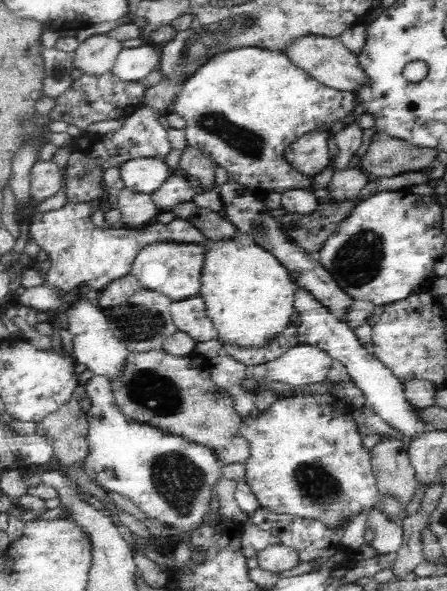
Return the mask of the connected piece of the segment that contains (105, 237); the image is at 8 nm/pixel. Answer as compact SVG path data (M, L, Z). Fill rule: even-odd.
M96 202L84 204L65 204L57 210L35 211L30 217L29 238L49 256L51 267L45 280L47 285L57 290L70 292L85 284L98 292L113 280L131 273L130 267L143 247L161 241L175 243L201 243L206 241L205 234L187 219L176 217L168 224L153 221L141 228L108 228L95 226L91 219Z

